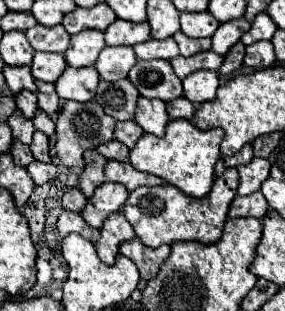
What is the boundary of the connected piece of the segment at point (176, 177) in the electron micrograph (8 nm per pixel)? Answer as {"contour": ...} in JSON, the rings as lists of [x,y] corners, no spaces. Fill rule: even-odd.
{"contour":[[[172,120],[166,126],[166,134],[162,138],[144,134],[136,146],[130,150],[130,164],[136,170],[150,172],[160,176],[168,184],[180,188],[184,194],[192,198],[204,198],[214,182],[214,164],[220,158],[220,142],[224,132],[220,128],[214,130],[198,130],[192,122]]]}

